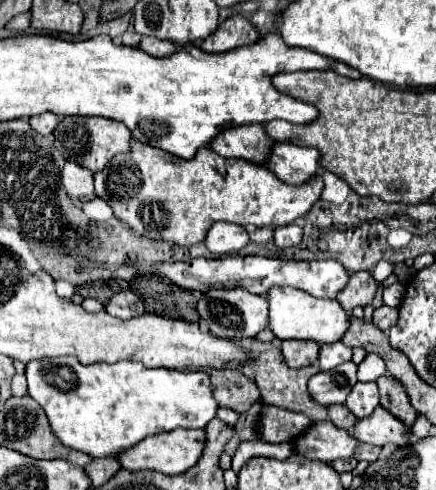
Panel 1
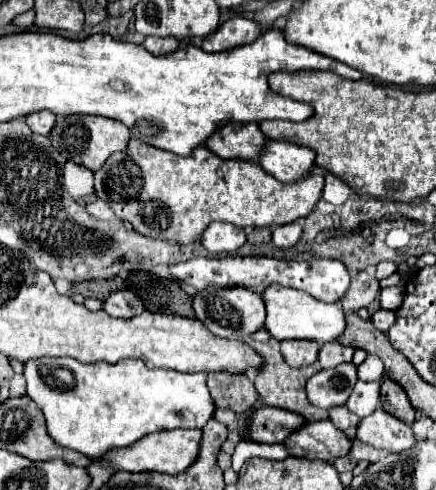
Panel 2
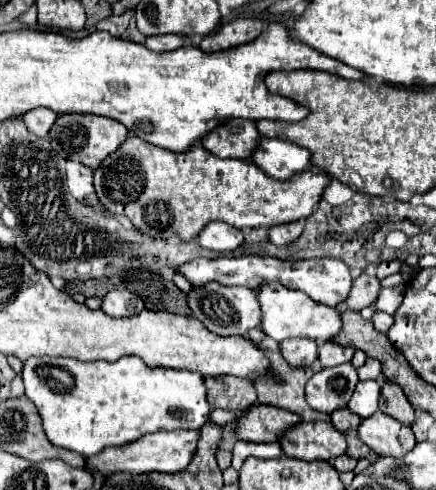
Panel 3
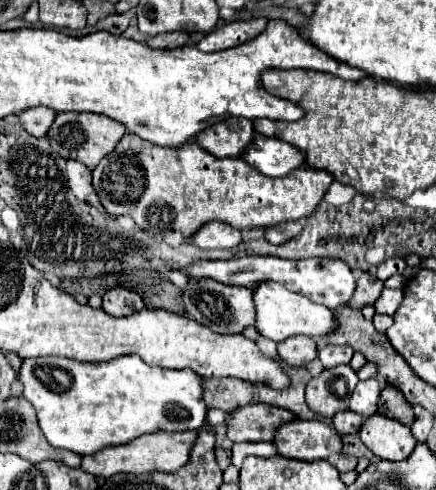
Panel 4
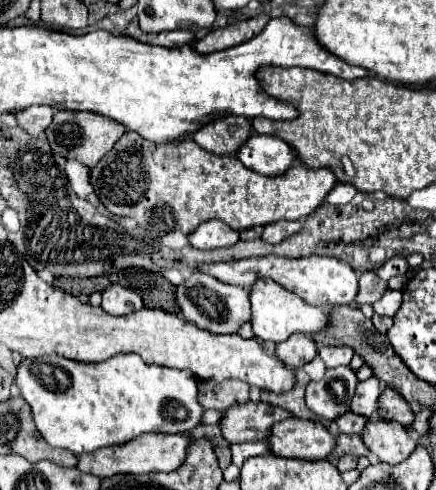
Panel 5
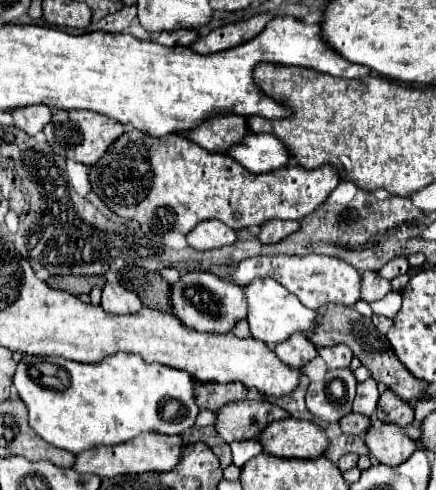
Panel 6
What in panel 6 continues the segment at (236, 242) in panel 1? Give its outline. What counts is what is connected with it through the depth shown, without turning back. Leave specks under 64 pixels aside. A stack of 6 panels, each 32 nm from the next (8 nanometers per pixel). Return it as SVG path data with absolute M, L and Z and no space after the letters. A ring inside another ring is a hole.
M204 220L186 238L188 238L188 246L196 250L212 250L234 244L236 232L220 220Z

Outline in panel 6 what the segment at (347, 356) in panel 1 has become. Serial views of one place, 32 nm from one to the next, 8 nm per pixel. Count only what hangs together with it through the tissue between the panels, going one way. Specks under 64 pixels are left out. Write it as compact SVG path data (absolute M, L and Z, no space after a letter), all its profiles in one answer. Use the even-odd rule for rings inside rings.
M344 344L320 348L318 354L324 358L324 362L328 364L330 370L334 370L334 368L348 368L350 360L352 360L352 350L348 346L344 346Z

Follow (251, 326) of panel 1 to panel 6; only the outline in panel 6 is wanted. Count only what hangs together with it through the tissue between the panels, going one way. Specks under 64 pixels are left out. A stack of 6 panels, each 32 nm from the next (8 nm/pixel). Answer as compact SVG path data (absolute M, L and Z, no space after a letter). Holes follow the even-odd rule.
M188 272L180 282L170 288L172 314L200 332L220 332L228 334L234 326L248 316L248 302L244 298L244 288L236 284L224 284L224 280L212 276L210 272Z

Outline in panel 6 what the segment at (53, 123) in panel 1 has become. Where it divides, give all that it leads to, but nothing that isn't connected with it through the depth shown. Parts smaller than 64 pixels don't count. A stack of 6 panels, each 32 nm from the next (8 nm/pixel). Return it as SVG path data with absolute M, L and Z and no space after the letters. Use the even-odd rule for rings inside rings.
M38 104L38 106L32 106L32 108L20 108L20 112L12 112L12 116L14 116L14 124L18 128L28 132L30 136L36 136L50 122L52 110L44 108L44 104L42 106Z

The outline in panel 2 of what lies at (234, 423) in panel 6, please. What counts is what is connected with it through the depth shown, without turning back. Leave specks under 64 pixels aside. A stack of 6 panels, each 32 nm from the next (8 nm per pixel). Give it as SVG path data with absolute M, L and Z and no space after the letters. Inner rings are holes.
M260 406L248 420L246 434L250 440L276 444L284 442L292 432L300 430L304 424L306 418L298 416L296 412L288 412L284 408L274 408L274 406Z

